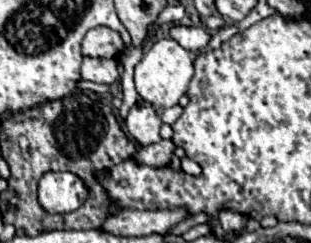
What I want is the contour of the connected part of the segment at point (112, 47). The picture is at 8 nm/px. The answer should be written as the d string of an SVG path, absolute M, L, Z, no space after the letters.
M105 26L89 30L83 38L83 56L115 58L115 56L119 56L121 48L123 48L121 34L111 28L105 28Z

